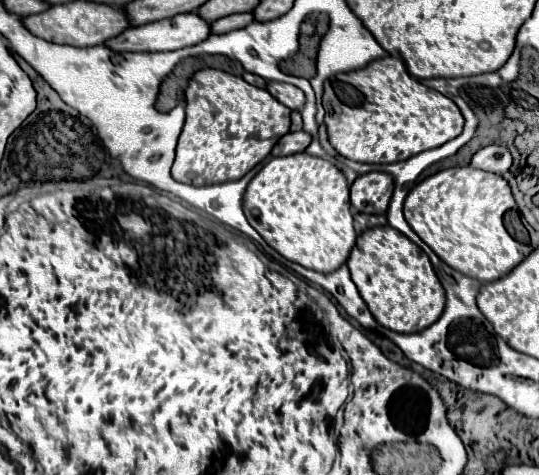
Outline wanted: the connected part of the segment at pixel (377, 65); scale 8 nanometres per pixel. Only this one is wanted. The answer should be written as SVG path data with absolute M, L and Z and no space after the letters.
M385 56L381 60L371 62L369 66L345 74L335 74L325 84L323 94L323 108L325 108L325 124L329 132L331 146L345 158L355 162L367 164L389 164L407 160L423 150L437 148L449 140L453 140L463 130L463 116L457 104L443 96L441 92L423 86L417 78L413 78L403 60L395 56Z

